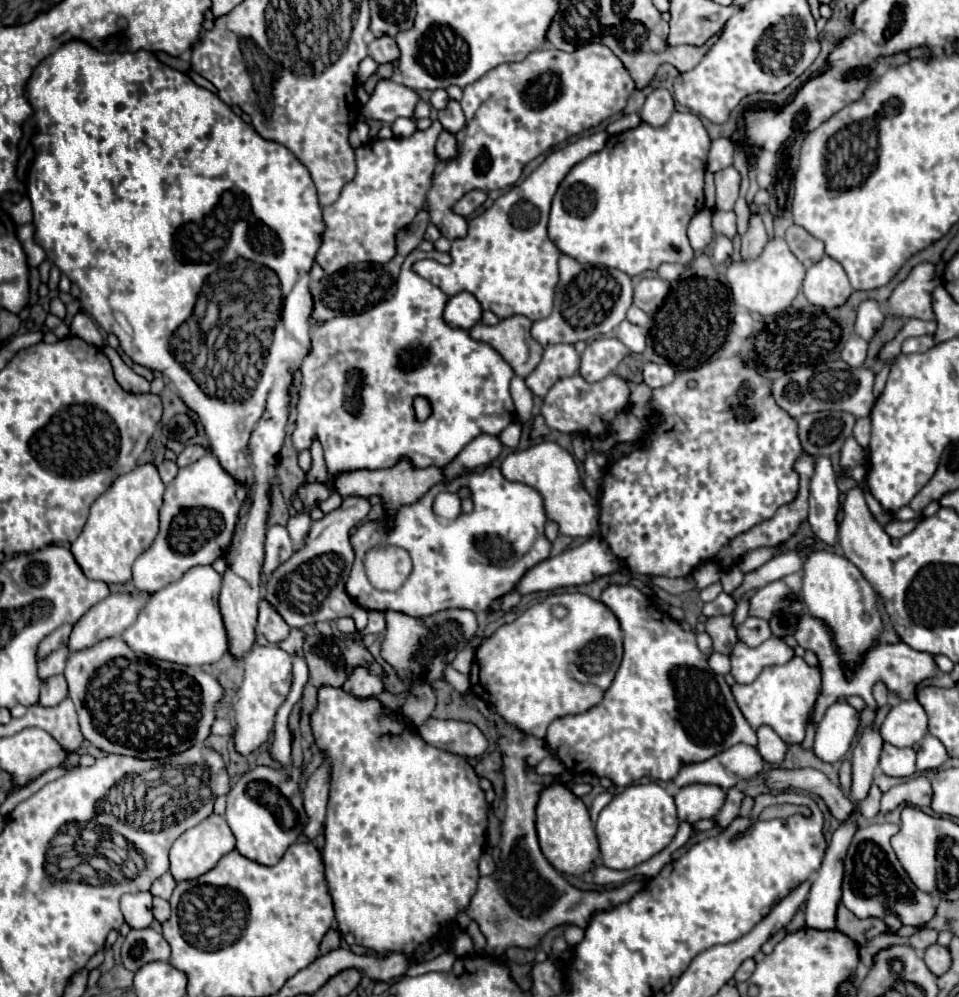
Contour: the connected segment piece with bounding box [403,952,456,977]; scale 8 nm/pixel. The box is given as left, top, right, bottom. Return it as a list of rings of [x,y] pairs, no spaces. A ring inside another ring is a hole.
[[[444,952],[438,957],[410,967],[406,974],[403,976],[418,976],[425,974],[426,972],[447,972],[452,969],[452,966],[456,960],[455,955],[452,952]]]

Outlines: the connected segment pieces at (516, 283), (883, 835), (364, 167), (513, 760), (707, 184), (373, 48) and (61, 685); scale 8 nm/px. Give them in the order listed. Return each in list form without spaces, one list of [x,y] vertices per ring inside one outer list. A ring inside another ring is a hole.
[[[602,130],[578,138],[576,142],[548,154],[530,176],[512,186],[506,194],[494,200],[488,210],[468,222],[466,238],[452,242],[450,266],[442,266],[434,260],[418,260],[414,262],[412,270],[436,284],[448,296],[464,290],[474,294],[482,308],[494,312],[500,320],[512,314],[522,314],[530,320],[546,318],[552,312],[560,258],[560,250],[546,234],[552,196],[570,168],[590,154],[602,150],[606,140],[608,134]]]
[[[870,824],[864,828],[856,828],[852,842],[848,846],[848,856],[844,860],[844,896],[842,904],[854,912],[858,918],[884,918],[890,912],[900,918],[906,926],[918,926],[928,922],[934,916],[936,902],[930,894],[918,890],[904,868],[900,866],[892,846],[890,836],[898,832],[896,824]]]
[[[438,120],[432,122],[426,130],[416,130],[408,138],[392,138],[392,140],[372,140],[360,148],[356,148],[356,178],[342,188],[340,198],[332,204],[322,208],[322,222],[326,226],[322,234],[322,244],[316,254],[316,262],[322,266],[326,274],[334,274],[346,264],[356,262],[378,262],[386,264],[396,254],[396,232],[408,226],[418,210],[426,204],[426,194],[432,186],[432,174],[438,164],[434,146],[442,132],[442,124]]]
[[[476,698],[476,708],[484,714],[484,718],[496,728],[498,734],[498,748],[504,754],[504,778],[506,778],[506,814],[502,820],[502,856],[498,872],[490,878],[482,878],[478,882],[478,890],[472,896],[472,902],[468,904],[466,914],[480,924],[482,934],[488,940],[486,952],[490,956],[500,956],[510,946],[530,948],[540,942],[540,938],[558,924],[576,924],[580,928],[586,928],[592,920],[594,912],[600,910],[612,910],[622,902],[628,902],[634,894],[638,894],[644,888],[644,882],[630,880],[620,888],[606,890],[606,892],[582,892],[570,886],[558,870],[544,858],[538,846],[536,836],[536,804],[540,798],[540,792],[552,784],[562,782],[570,784],[572,774],[562,772],[556,776],[540,776],[536,774],[536,766],[540,760],[544,760],[550,750],[544,740],[532,738],[530,734],[524,734],[516,726],[508,726],[500,714],[496,714],[494,706],[488,706],[488,702]]]
[[[706,171],[704,175],[704,195],[705,195],[705,207],[713,209],[715,206],[715,182],[714,175]]]
[[[380,36],[380,38],[374,38],[370,42],[370,56],[378,62],[378,64],[384,64],[384,62],[394,62],[400,52],[398,52],[398,46],[396,46],[396,40],[392,36]]]
[[[64,674],[46,678],[46,680],[42,682],[42,690],[40,690],[40,704],[42,704],[42,706],[56,706],[56,704],[60,704],[66,696],[68,696],[68,686],[66,686]]]

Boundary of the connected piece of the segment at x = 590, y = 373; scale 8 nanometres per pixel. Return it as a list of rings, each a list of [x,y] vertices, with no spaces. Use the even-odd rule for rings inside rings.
[[[596,338],[586,346],[580,362],[580,376],[586,382],[598,382],[610,376],[622,358],[628,354],[628,348],[616,338]]]

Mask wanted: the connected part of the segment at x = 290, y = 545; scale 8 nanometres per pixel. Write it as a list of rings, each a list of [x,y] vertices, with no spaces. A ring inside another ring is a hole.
[[[270,526],[266,530],[266,542],[264,542],[264,564],[262,572],[270,574],[286,562],[294,552],[294,542],[286,530],[286,526]]]

